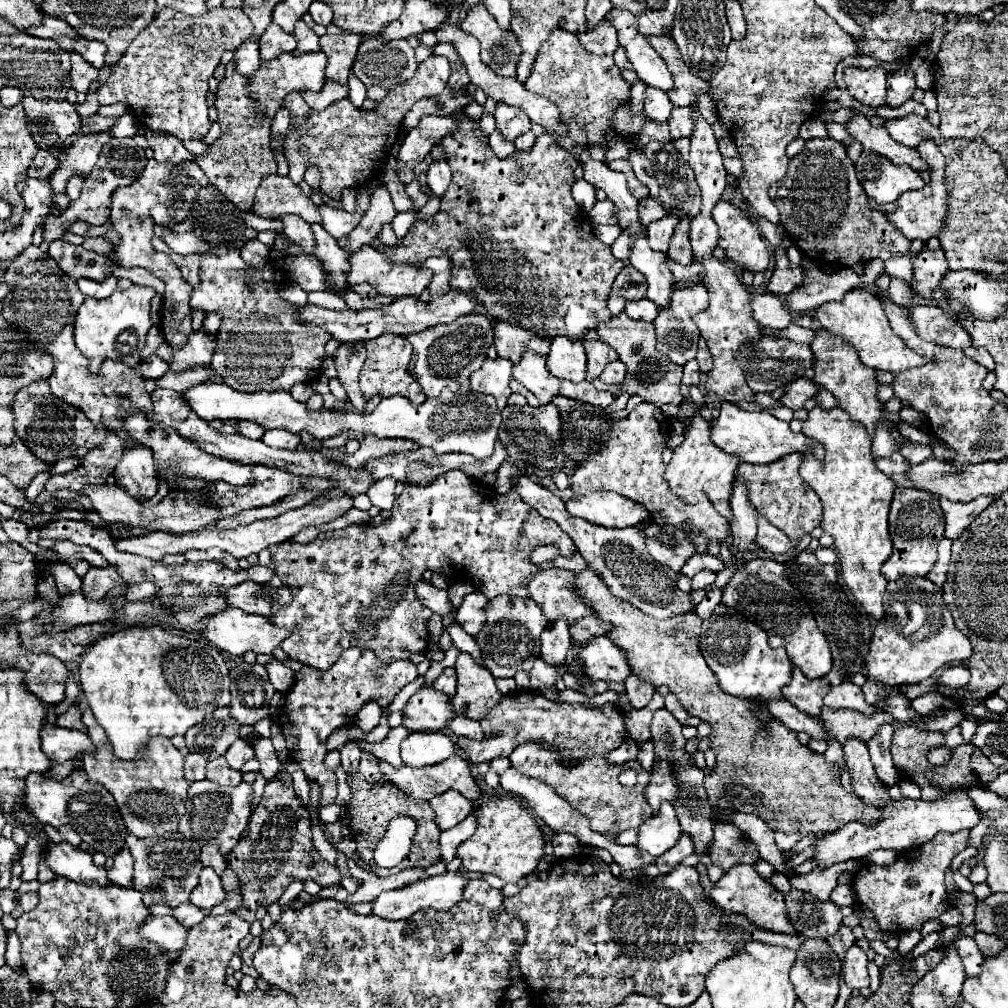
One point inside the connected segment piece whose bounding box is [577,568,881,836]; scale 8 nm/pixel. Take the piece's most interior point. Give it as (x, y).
(794, 790)

